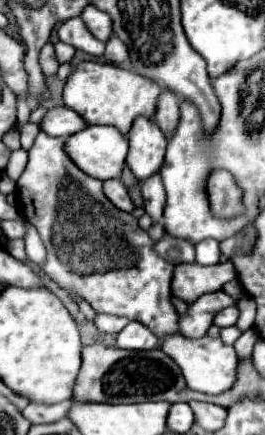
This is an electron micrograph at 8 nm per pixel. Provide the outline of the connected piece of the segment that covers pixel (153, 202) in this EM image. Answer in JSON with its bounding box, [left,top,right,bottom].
[143,174,165,222]

